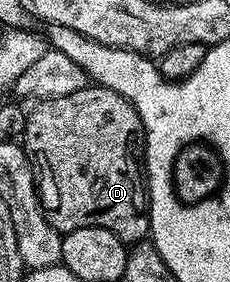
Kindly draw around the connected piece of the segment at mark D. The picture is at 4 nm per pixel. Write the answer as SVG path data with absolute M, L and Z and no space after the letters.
M87 84L83 89L71 92L67 96L58 98L47 98L36 103L34 110L28 111L29 119L25 125L23 135L23 145L25 153L29 155L37 175L37 192L41 196L41 207L47 216L47 220L56 230L60 230L62 235L71 233L75 228L87 228L88 226L98 226L107 228L119 236L127 244L141 242L150 237L149 233L149 207L147 205L147 182L143 177L143 162L139 157L139 143L143 138L141 129L141 117L139 112L134 108L132 102L128 102L122 94L109 90L105 86Z

